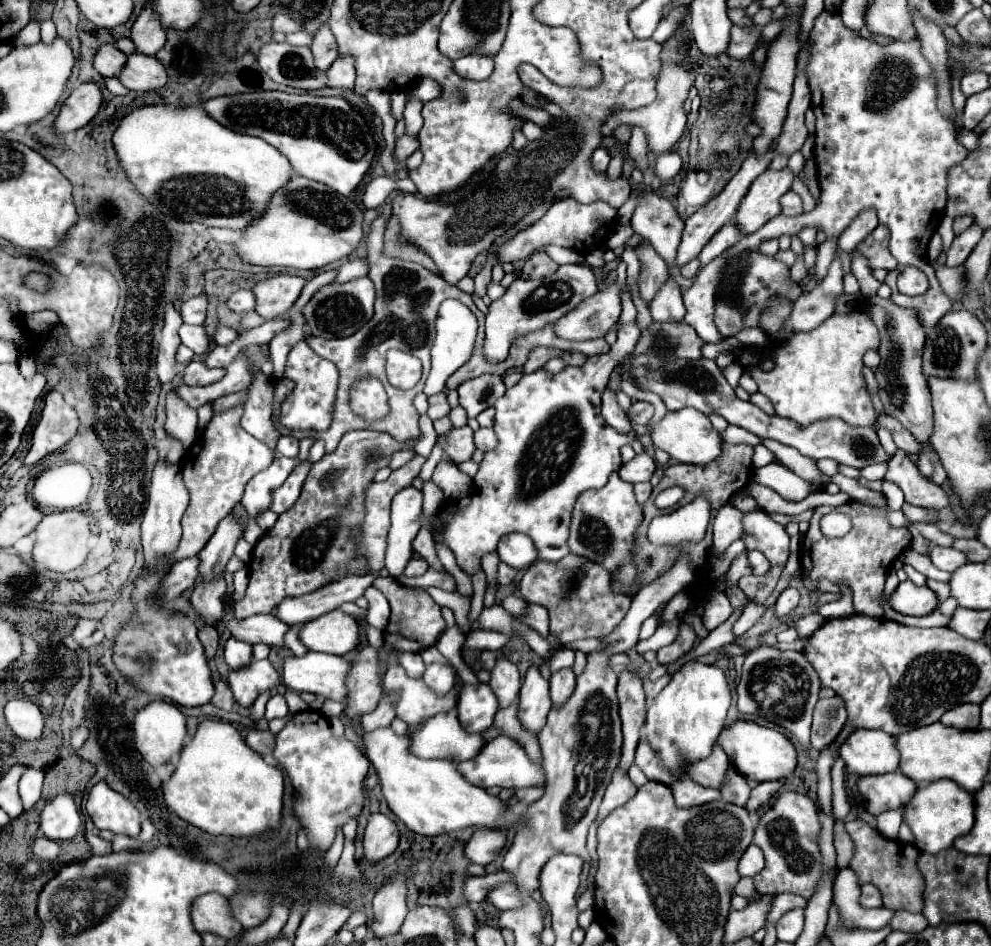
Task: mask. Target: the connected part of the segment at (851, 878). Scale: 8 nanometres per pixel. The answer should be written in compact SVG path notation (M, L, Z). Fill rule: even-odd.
M839 869L833 883L833 903L839 911L843 927L845 929L881 929L889 925L895 911L861 907L860 888L853 869Z

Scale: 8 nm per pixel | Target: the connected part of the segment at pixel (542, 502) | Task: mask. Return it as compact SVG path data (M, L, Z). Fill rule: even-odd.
M633 321L627 325L619 325L617 333L619 339L609 353L589 357L583 367L567 367L559 373L539 369L535 373L523 375L515 387L507 389L505 395L495 401L497 415L493 429L497 433L499 443L493 451L485 453L483 461L479 463L477 479L473 477L471 503L457 513L443 511L435 515L431 523L431 529L435 531L439 541L455 553L457 565L465 573L475 575L481 569L481 557L485 553L496 551L499 539L513 531L525 533L535 541L539 559L559 561L569 553L569 521L577 497L588 489L603 487L611 475L611 469L619 469L623 463L619 453L621 447L631 445L637 437L633 429L629 433L617 433L601 417L601 393L607 387L609 375L613 373L617 361L621 361L633 351L641 331L637 327L637 321Z

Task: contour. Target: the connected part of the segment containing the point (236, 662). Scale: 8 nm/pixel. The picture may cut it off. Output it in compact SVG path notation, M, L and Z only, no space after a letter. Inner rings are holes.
M229 637L225 643L225 661L231 669L241 669L249 665L251 661L251 645L245 641L239 641L235 637Z

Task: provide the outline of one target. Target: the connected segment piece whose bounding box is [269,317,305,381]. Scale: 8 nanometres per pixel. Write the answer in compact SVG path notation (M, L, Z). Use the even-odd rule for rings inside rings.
M303 317L295 319L291 327L283 329L279 335L275 335L275 339L269 343L269 353L271 353L271 363L273 363L273 381L281 381L285 379L285 363L287 363L287 355L293 349L293 345L297 341L301 341L305 337L305 321Z

